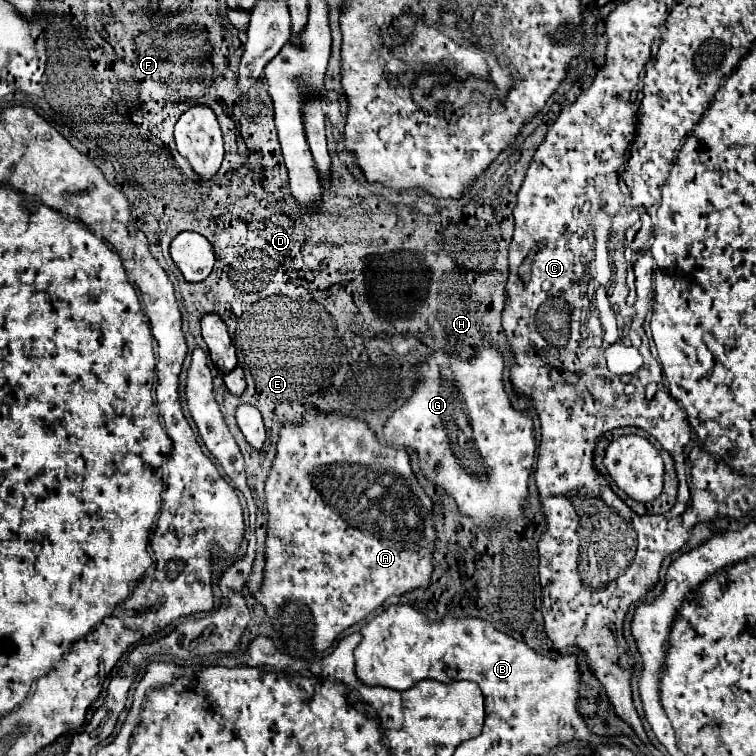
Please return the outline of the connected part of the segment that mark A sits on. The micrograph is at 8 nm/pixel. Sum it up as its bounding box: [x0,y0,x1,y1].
[253,410,435,650]

